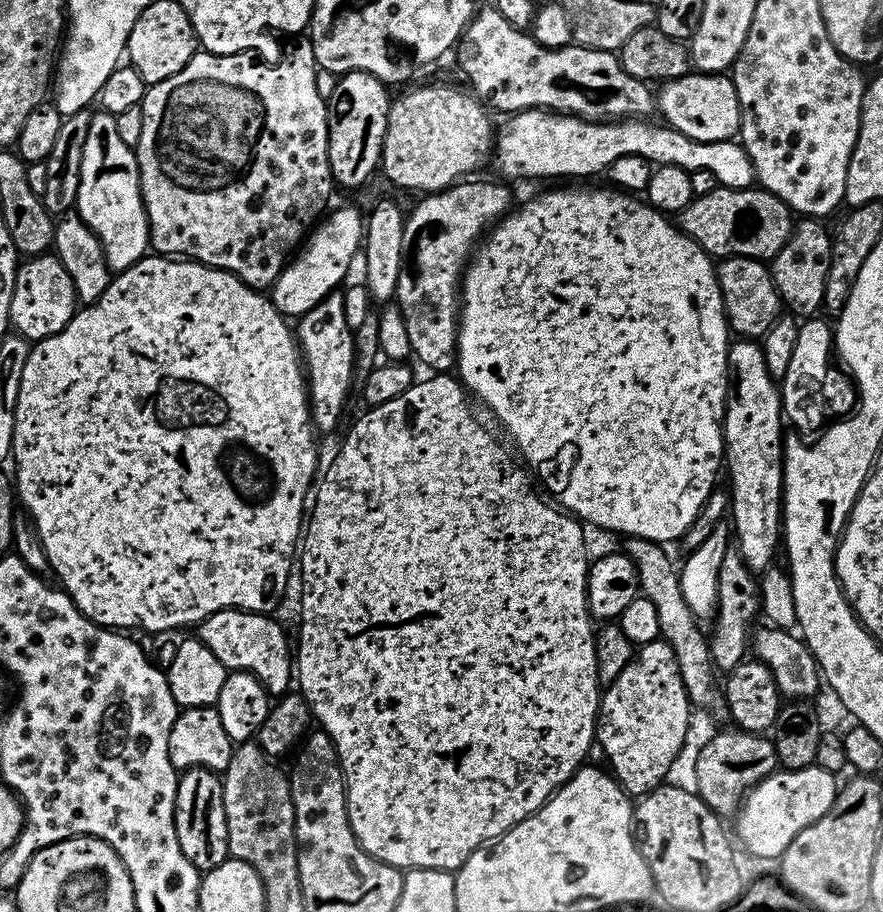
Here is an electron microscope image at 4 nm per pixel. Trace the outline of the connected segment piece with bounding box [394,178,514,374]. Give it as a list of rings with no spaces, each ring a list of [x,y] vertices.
[[[468,178],[463,182],[457,182],[444,188],[441,192],[434,192],[425,195],[412,208],[412,213],[408,212],[404,221],[404,243],[407,251],[412,252],[412,269],[410,267],[407,270],[401,272],[400,277],[397,280],[396,293],[394,297],[394,303],[401,310],[401,316],[405,320],[407,337],[410,340],[410,346],[412,347],[411,355],[421,360],[426,367],[432,368],[433,373],[436,374],[448,374],[453,371],[456,363],[456,329],[458,327],[458,301],[462,291],[462,277],[465,267],[473,255],[474,249],[477,247],[478,241],[513,207],[514,201],[512,201],[512,192],[507,188],[507,183],[500,182],[502,184],[495,184],[492,180],[476,180],[477,178]]]

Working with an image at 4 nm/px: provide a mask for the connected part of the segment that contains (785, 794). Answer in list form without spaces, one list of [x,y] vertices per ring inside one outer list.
[[[818,767],[777,770],[755,784],[745,796],[734,816],[734,829],[741,834],[755,852],[783,856],[786,846],[794,842],[822,814],[830,810],[838,791],[837,777]]]

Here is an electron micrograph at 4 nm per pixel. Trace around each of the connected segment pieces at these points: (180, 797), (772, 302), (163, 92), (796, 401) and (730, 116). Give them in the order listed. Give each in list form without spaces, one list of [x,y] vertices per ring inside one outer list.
[[[189,768],[177,779],[174,826],[178,846],[182,846],[182,854],[190,858],[197,872],[203,874],[214,870],[214,866],[229,859],[224,782],[217,773],[209,768]]]
[[[725,256],[715,265],[714,282],[720,287],[722,314],[737,337],[763,338],[781,317],[780,295],[772,281],[771,267],[765,261],[745,256]]]
[[[300,39],[304,40],[297,44],[282,45],[276,52],[276,60],[272,56],[263,56],[257,50],[225,56],[197,50],[177,73],[156,84],[147,85],[144,98],[139,103],[142,110],[142,138],[138,138],[134,151],[140,171],[140,199],[144,201],[148,215],[148,239],[157,253],[197,260],[200,264],[220,268],[223,272],[233,272],[252,288],[268,290],[285,266],[288,248],[295,249],[317,223],[321,215],[320,208],[329,207],[327,204],[332,196],[334,181],[328,161],[328,105],[315,86],[317,67],[311,39]]]
[[[810,318],[799,325],[789,366],[782,371],[784,381],[780,380],[778,384],[783,419],[788,424],[792,423],[797,428],[793,429],[800,434],[812,431],[815,433],[823,429],[833,419],[832,411],[836,408],[835,402],[832,401],[832,395],[836,392],[835,386],[832,385],[834,328],[829,321],[827,324],[820,319]]]
[[[689,74],[667,81],[654,104],[664,115],[663,123],[698,142],[731,140],[740,131],[738,90],[728,74]]]

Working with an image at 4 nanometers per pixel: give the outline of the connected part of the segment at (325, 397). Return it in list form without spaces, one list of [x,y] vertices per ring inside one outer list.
[[[337,290],[322,298],[318,306],[299,317],[297,324],[300,325],[295,325],[294,335],[306,369],[310,420],[317,433],[332,432],[336,428],[336,420],[332,416],[324,416],[324,411],[333,412],[336,416],[343,414],[348,391],[352,388],[352,371],[356,368],[356,344],[352,341],[354,329],[346,322],[343,291]]]

